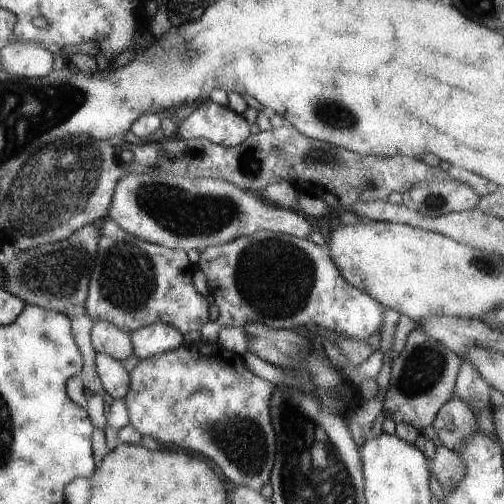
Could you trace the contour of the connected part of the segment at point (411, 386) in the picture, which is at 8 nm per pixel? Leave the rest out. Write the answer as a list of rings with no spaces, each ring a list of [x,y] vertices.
[[[421,328],[412,330],[407,336],[404,349],[392,362],[391,380],[381,414],[396,424],[406,422],[422,432],[433,423],[440,408],[454,397],[461,363],[458,354],[435,341]]]

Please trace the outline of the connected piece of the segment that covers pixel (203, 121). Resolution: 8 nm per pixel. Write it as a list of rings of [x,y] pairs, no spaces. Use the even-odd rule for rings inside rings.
[[[208,100],[202,102],[185,120],[177,123],[175,136],[185,141],[198,137],[233,147],[250,136],[250,125],[230,107]]]

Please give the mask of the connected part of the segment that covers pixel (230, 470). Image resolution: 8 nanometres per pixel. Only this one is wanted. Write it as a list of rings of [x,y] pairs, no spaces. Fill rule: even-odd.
[[[216,341],[185,342],[173,351],[142,359],[129,375],[129,389],[124,397],[129,423],[142,436],[200,452],[218,464],[222,474],[236,486],[260,492],[268,484],[276,458],[276,433],[270,418],[275,384],[254,375],[246,367],[243,355],[220,346]]]

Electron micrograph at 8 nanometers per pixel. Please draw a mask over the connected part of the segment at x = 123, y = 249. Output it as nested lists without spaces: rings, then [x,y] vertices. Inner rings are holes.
[[[108,218],[100,223],[100,230],[95,265],[89,278],[85,303],[86,312],[94,322],[106,321],[130,334],[139,328],[160,322],[175,326],[184,335],[200,330],[209,321],[208,300],[192,283],[192,275],[197,265],[189,259],[187,251],[169,249],[132,236]]]

